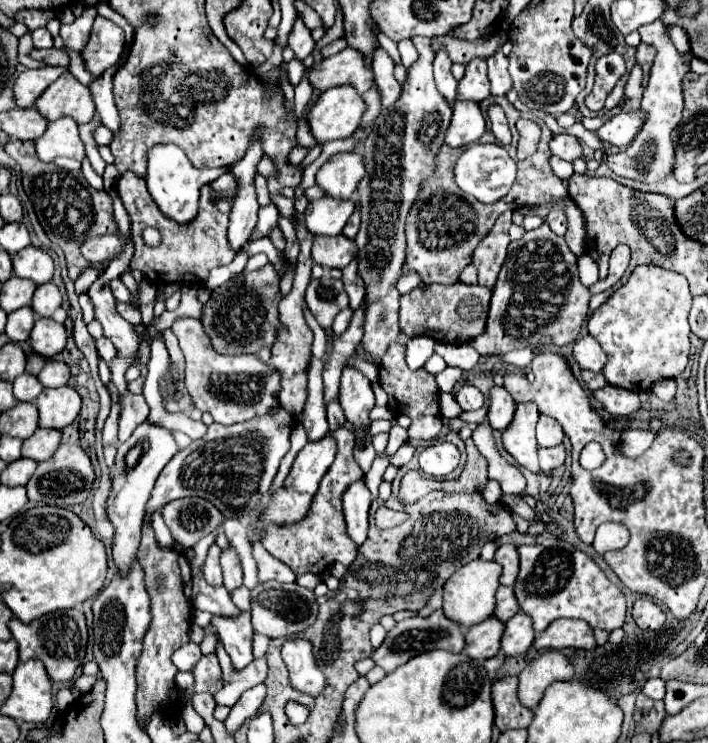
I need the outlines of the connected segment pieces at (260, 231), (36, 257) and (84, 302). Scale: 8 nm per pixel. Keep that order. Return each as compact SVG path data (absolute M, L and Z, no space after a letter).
M274 203L260 207L258 211L258 222L252 232L250 241L267 237L274 226L278 225L279 211Z
M25 247L13 257L13 273L23 279L31 279L37 285L51 281L53 277L53 259L47 251L39 247Z
M86 293L79 296L79 304L82 309L83 321L85 324L90 323L94 319L94 306Z

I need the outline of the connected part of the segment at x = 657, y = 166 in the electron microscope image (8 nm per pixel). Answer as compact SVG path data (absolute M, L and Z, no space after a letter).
M659 19L651 25L643 25L639 29L639 33L641 33L643 43L657 47L657 57L651 67L649 85L645 87L645 93L641 99L641 107L643 107L643 111L647 111L647 123L643 123L643 131L639 131L639 135L633 139L633 143L627 149L607 157L607 165L619 177L655 183L655 181L671 175L671 169L673 169L671 131L679 125L679 119L681 119L681 111L683 111L681 79L689 71L691 59L687 55L677 53L677 49L673 47L673 43L665 35L665 25Z

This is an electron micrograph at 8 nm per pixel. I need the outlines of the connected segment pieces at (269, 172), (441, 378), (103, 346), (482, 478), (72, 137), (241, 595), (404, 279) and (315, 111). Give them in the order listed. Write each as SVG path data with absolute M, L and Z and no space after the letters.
M263 157L261 159L261 163L257 165L257 171L263 175L263 177L273 177L273 175L277 175L277 167L275 167L275 161L271 159L271 157Z
M453 367L443 369L443 371L437 375L437 385L439 385L439 389L441 389L443 393L451 393L453 387L455 387L455 383L461 379L461 375L463 375L461 369L453 369Z
M107 337L97 339L97 351L99 351L99 355L101 355L103 361L111 361L115 357L115 353L117 353L115 347L113 347L113 343Z
M471 439L465 441L465 447L467 447L467 465L463 473L457 477L457 481L461 483L461 487L465 487L461 491L481 491L487 483L487 461L477 451Z
M71 117L51 121L47 131L35 141L35 147L41 161L53 161L55 157L85 159L85 145L79 137L79 127Z
M239 587L235 593L233 593L233 603L245 611L245 613L251 613L251 597L249 597L249 591L245 587Z
M409 271L409 273L401 275L399 281L397 281L397 289L399 289L401 295L413 291L413 289L419 287L419 285L421 285L421 279L419 279L419 275L415 275L415 271Z
M351 85L333 87L321 93L309 111L309 127L317 143L349 137L361 123L367 105Z

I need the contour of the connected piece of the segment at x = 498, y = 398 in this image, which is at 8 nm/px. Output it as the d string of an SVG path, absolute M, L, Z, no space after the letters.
M503 387L491 389L489 399L489 423L493 429L503 431L507 425L511 425L511 419L515 417L515 401Z

